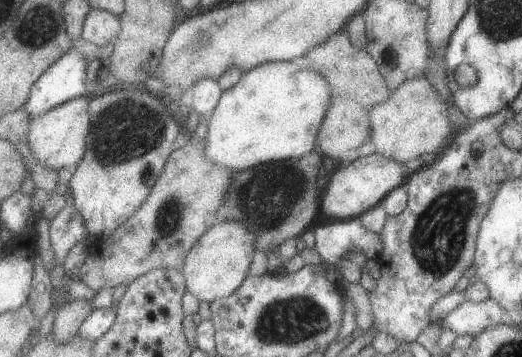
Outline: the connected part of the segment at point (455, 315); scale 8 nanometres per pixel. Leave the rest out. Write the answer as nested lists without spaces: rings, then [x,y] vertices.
[[[488,298],[482,302],[465,301],[439,323],[443,330],[452,330],[454,334],[476,336],[506,319],[506,310],[500,306],[500,302]]]

